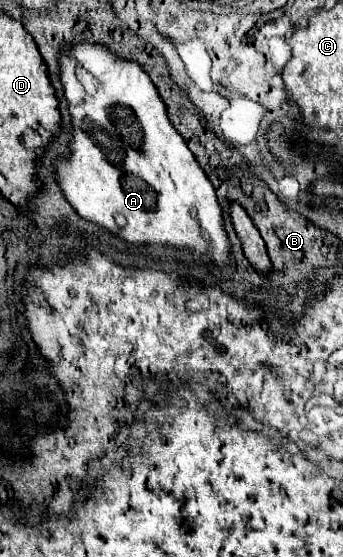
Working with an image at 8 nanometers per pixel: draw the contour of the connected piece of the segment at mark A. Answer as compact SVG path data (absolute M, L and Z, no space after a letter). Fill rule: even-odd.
M79 44L79 46L73 46L71 50L65 50L61 56L61 82L65 86L65 98L69 102L69 112L71 112L75 136L71 140L73 156L69 160L57 160L57 182L59 182L67 202L77 210L77 214L81 218L85 218L87 222L93 222L93 224L109 230L111 234L115 234L117 238L121 238L129 244L145 244L145 246L159 246L159 248L169 246L169 248L191 250L191 252L199 254L203 262L215 262L219 268L229 266L233 260L231 258L231 242L229 242L227 232L225 232L223 210L219 206L215 188L213 188L213 184L209 184L209 178L205 176L205 172L201 172L201 166L197 164L197 160L193 158L193 154L185 146L185 140L171 126L171 122L165 114L165 104L159 98L157 88L153 86L149 76L141 70L141 66L135 62L119 60L117 56L113 56L107 48L103 48L99 44Z

